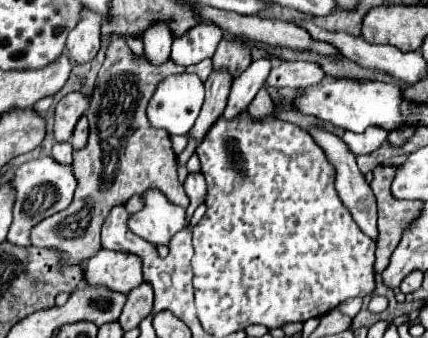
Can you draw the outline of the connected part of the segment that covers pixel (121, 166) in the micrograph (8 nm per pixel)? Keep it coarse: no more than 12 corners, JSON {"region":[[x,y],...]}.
{"region":[[112,39],[74,151],[68,209],[32,227],[34,247],[82,263],[114,205],[148,187],[174,205],[170,135],[146,105],[180,71]]}

